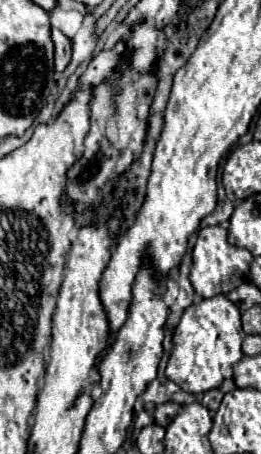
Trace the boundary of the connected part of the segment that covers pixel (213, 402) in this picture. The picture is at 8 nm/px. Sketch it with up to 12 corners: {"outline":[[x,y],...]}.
{"outline":[[219,389],[207,391],[201,397],[201,403],[209,411],[217,411],[223,393]]}

